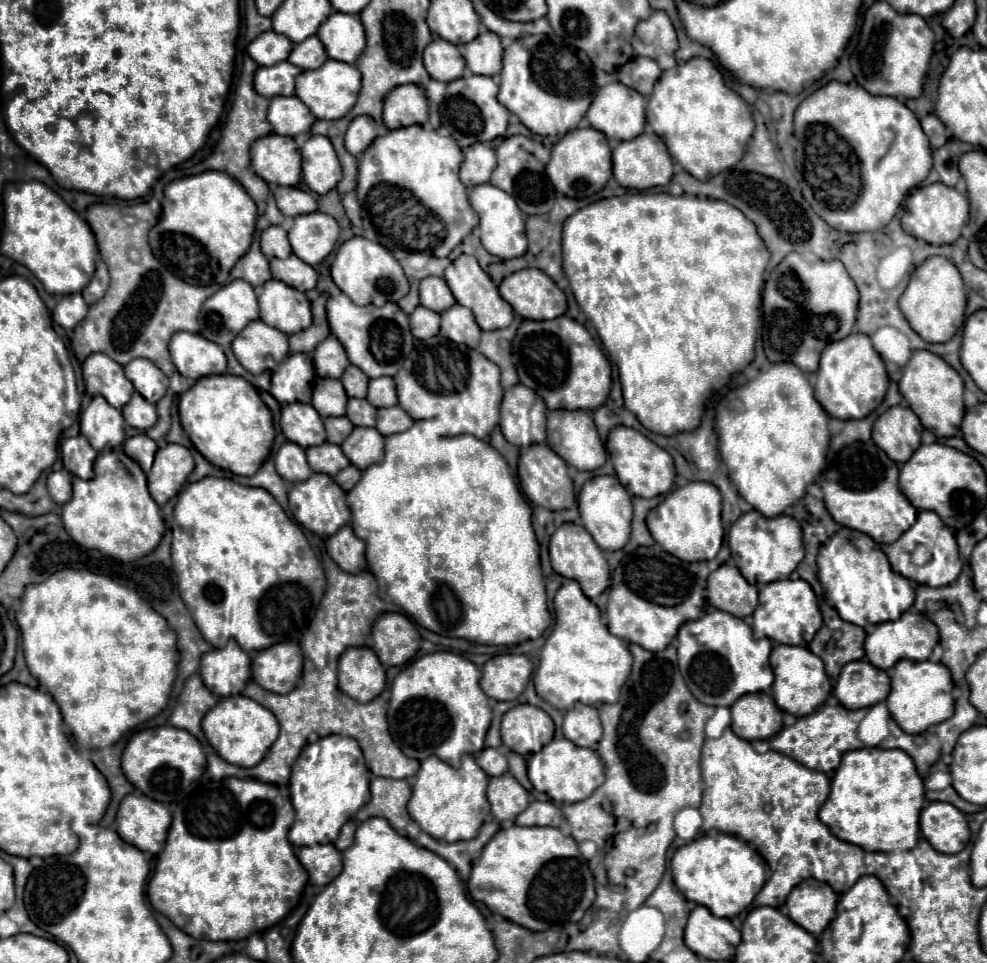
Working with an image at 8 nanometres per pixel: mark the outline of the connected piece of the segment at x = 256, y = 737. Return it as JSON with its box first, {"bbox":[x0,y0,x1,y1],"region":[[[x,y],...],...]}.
{"bbox":[203,695,279,767],"region":[[[233,695],[217,703],[205,717],[203,717],[203,733],[207,741],[213,745],[213,749],[227,761],[239,767],[255,767],[269,747],[277,741],[279,735],[279,723],[275,715],[259,705],[257,701],[251,701],[243,695]]]}

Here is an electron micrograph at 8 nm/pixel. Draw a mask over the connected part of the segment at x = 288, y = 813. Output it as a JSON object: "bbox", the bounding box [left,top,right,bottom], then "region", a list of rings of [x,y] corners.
{"bbox":[146,777,307,941],"region":[[[231,777],[223,785],[231,793],[221,787],[213,797],[199,795],[175,809],[167,843],[157,856],[157,869],[146,886],[147,900],[155,911],[169,917],[183,933],[209,941],[237,941],[269,929],[291,911],[307,884],[307,871],[299,865],[287,841],[287,831],[295,821],[291,801],[273,785],[255,779]]]}

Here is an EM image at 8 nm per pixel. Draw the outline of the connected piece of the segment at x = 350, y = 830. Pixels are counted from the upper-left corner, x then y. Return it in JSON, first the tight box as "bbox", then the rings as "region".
{"bbox":[335,821,357,851],"region":[[[347,821],[347,823],[343,825],[343,829],[341,829],[341,833],[339,833],[337,841],[335,841],[335,847],[337,847],[339,851],[345,851],[347,847],[351,847],[351,845],[353,845],[355,829],[357,829],[357,825],[355,825],[353,821]]]}

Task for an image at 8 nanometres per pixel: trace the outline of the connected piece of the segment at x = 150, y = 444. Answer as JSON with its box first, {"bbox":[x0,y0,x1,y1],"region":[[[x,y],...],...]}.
{"bbox":[123,433,157,473],"region":[[[139,433],[139,435],[131,437],[131,439],[127,439],[123,443],[123,449],[147,473],[151,469],[151,465],[153,465],[153,457],[157,453],[157,443],[153,439],[149,439],[145,433]]]}

